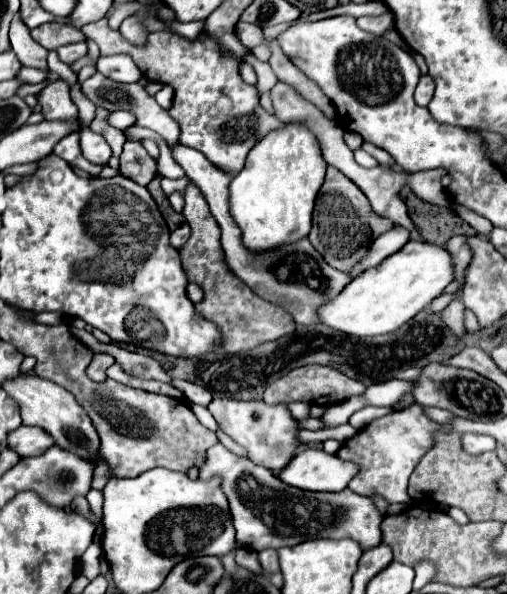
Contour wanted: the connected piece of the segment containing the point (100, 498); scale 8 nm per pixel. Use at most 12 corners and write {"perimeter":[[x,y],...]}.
{"perimeter":[[90,490],[86,496],[92,512],[102,520],[104,494],[100,490]]}

